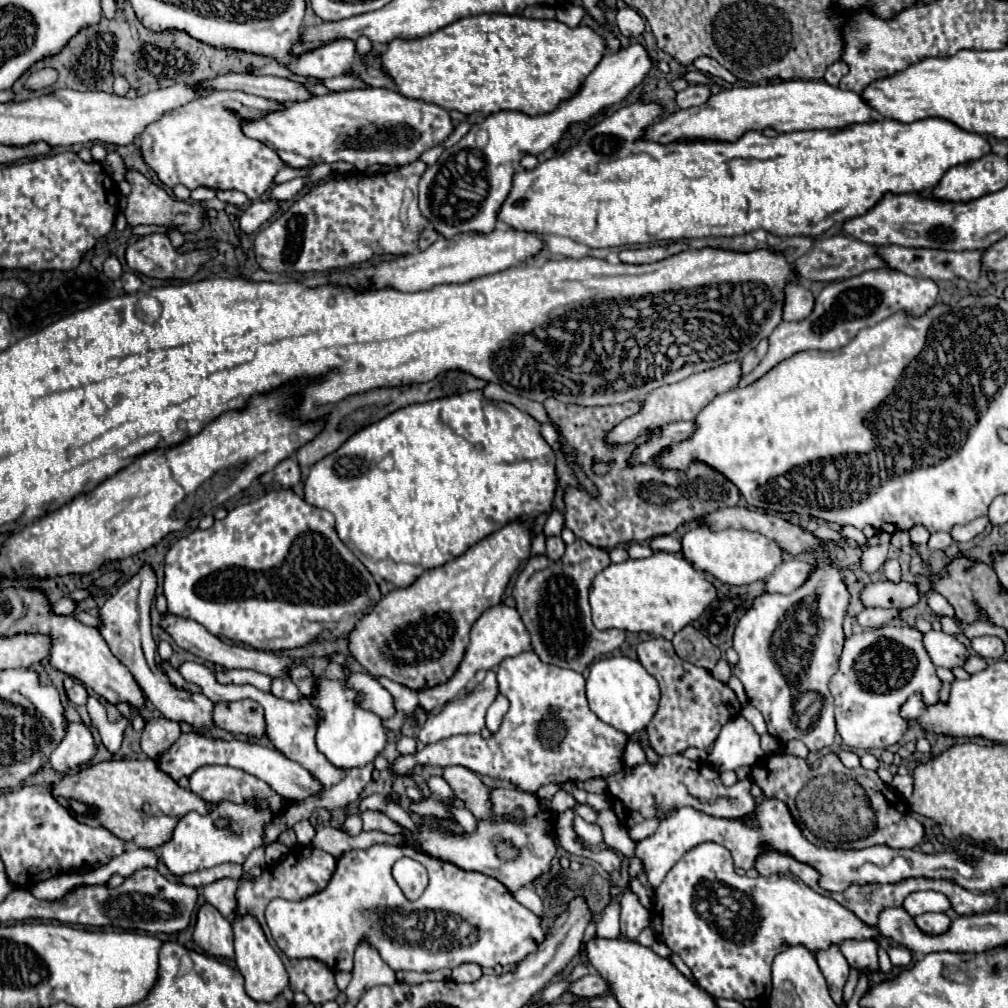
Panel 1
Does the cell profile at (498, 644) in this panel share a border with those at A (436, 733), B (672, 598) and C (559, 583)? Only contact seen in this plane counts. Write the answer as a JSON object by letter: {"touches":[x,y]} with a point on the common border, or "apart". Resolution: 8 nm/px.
{"A":{"touches":[458,694]},"B":"apart","C":{"touches":[524,626]}}

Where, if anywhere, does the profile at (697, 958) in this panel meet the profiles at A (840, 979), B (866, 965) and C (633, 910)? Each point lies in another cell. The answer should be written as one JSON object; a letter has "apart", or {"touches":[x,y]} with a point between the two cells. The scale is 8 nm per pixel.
{"A":{"touches":[828,948]},"B":{"touches":[860,940]},"C":{"touches":[650,917]}}

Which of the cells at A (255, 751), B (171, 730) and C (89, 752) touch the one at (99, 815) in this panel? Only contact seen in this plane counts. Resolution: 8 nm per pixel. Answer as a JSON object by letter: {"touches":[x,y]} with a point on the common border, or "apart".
{"A":{"touches":[165,772]},"B":{"touches":[150,758]},"C":{"touches":[79,769]}}

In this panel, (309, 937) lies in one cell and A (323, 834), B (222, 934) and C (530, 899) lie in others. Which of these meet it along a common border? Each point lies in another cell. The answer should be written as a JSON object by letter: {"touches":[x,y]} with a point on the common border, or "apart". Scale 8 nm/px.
{"A":{"touches":[369,846]},"B":"apart","C":{"touches":[527,908]}}

